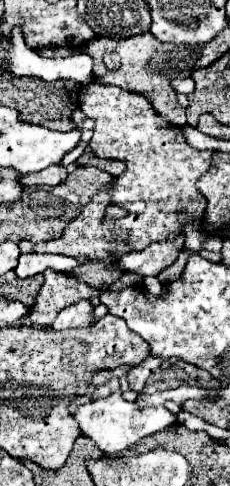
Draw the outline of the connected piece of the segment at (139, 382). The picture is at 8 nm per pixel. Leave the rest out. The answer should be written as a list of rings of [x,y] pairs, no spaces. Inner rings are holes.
[[[146,358],[142,364],[134,366],[130,372],[128,372],[128,382],[130,382],[130,390],[134,390],[136,394],[142,394],[144,386],[146,386],[146,380],[150,378],[150,374],[160,366],[160,358]]]

